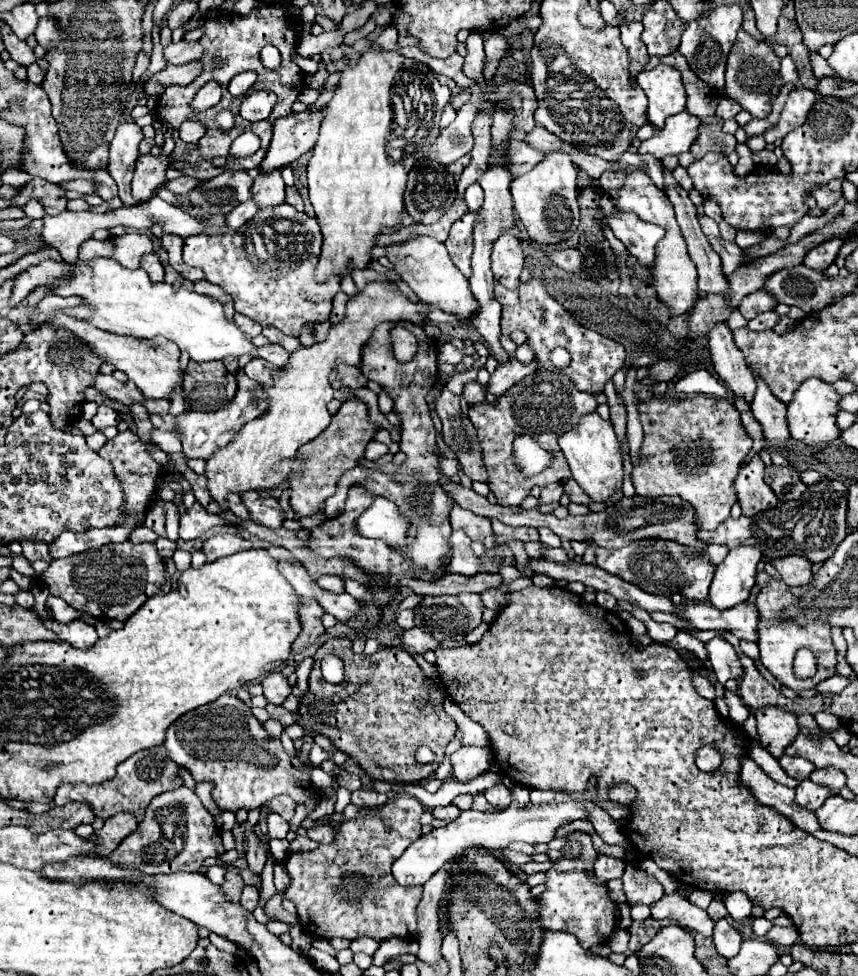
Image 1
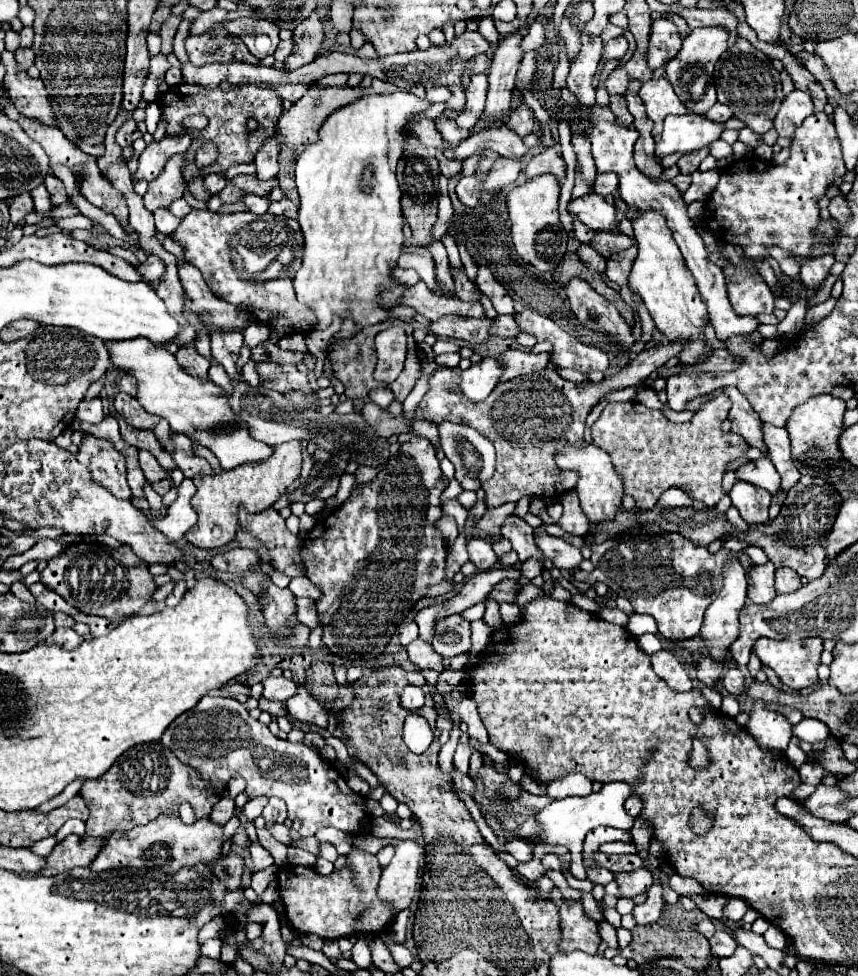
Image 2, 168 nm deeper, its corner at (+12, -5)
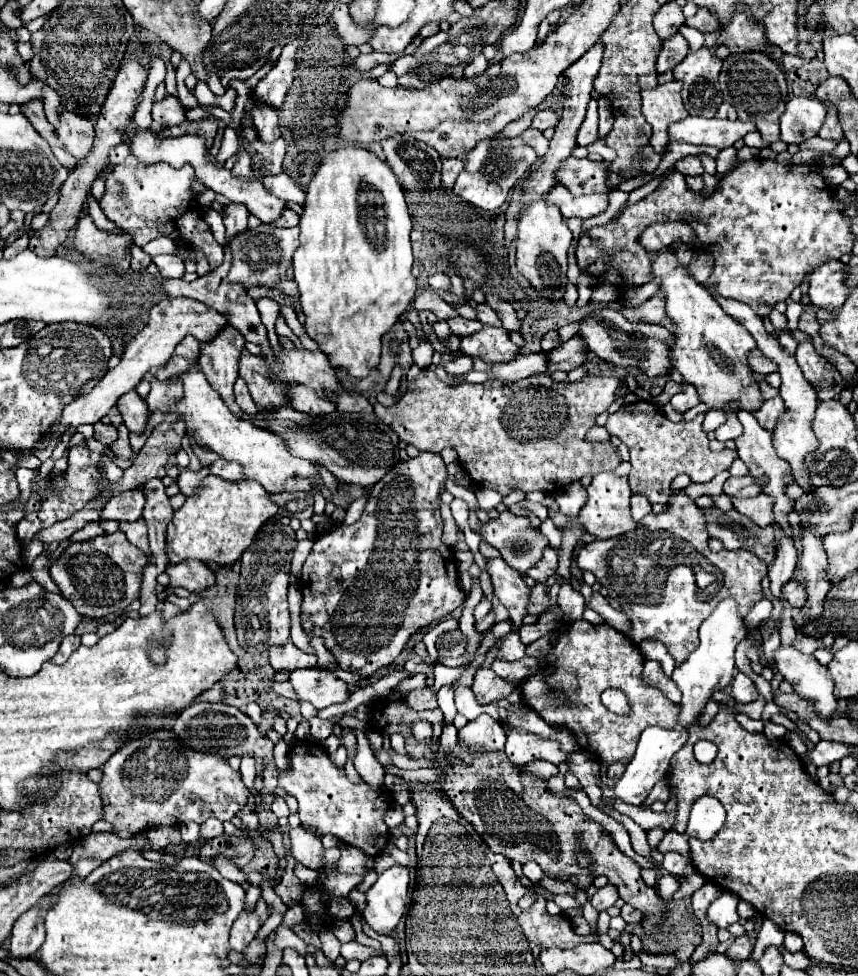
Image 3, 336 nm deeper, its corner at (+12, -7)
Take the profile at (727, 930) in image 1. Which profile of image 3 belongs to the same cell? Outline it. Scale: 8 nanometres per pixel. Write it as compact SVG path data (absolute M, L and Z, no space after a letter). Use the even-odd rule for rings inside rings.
M735 937L735 939L729 943L725 955L731 957L731 959L749 959L751 951L753 951L753 947L751 947L751 943L749 943L747 937Z

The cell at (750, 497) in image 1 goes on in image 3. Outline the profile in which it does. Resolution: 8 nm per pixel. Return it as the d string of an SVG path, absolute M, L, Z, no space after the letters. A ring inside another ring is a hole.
M765 493L755 495L755 497L747 497L747 499L731 499L733 507L749 517L753 523L757 523L759 527L771 525L773 523L773 499Z

